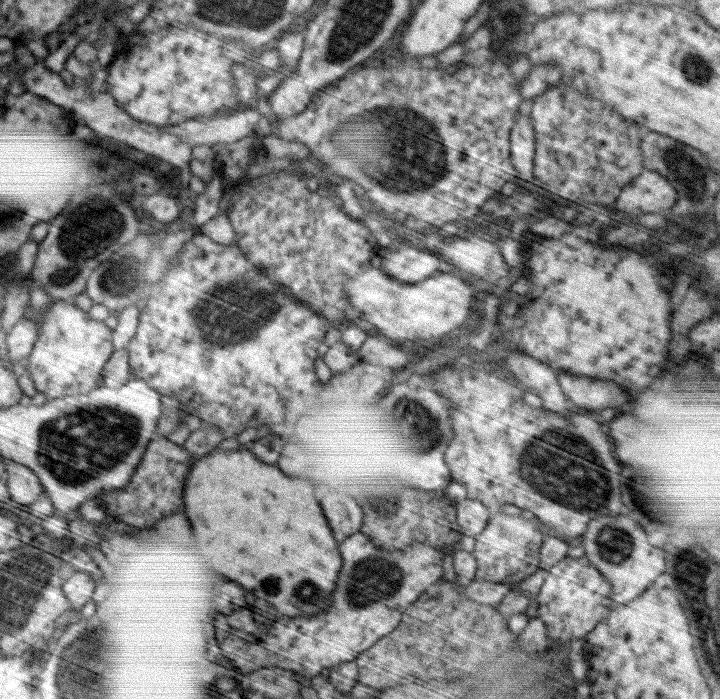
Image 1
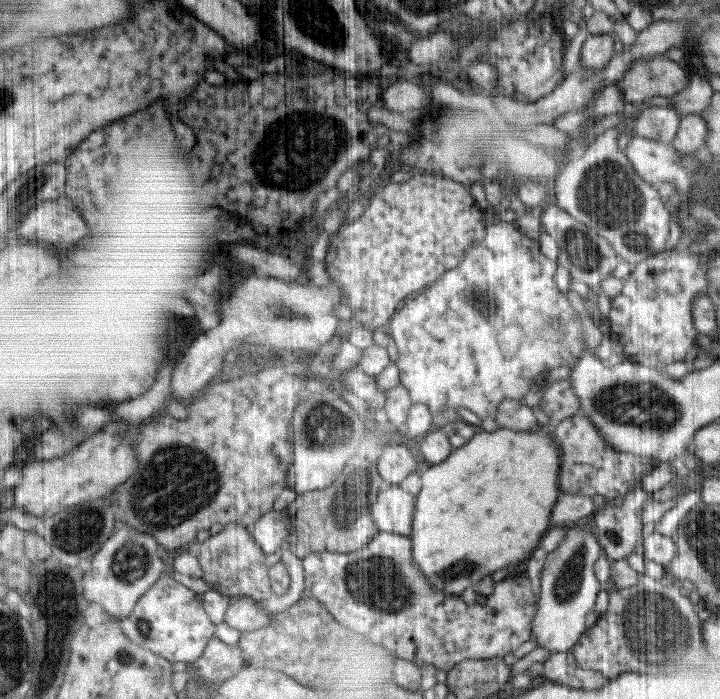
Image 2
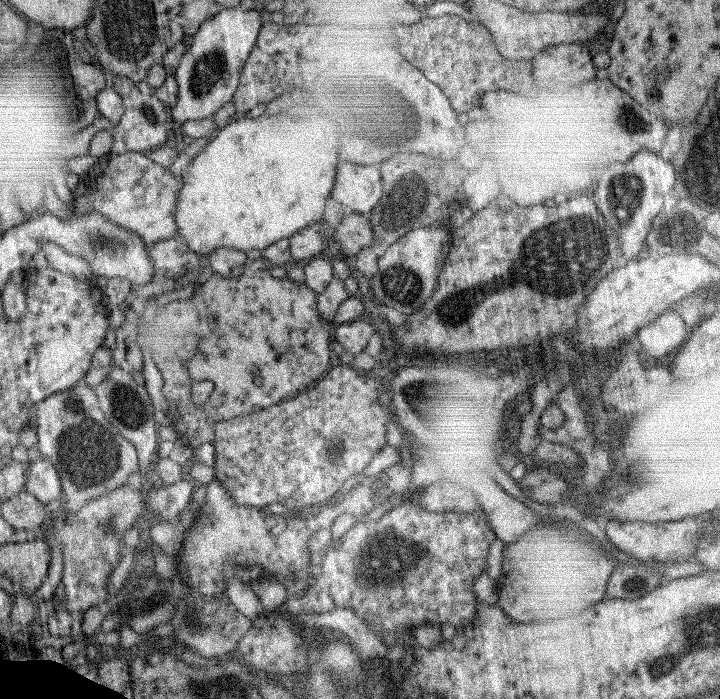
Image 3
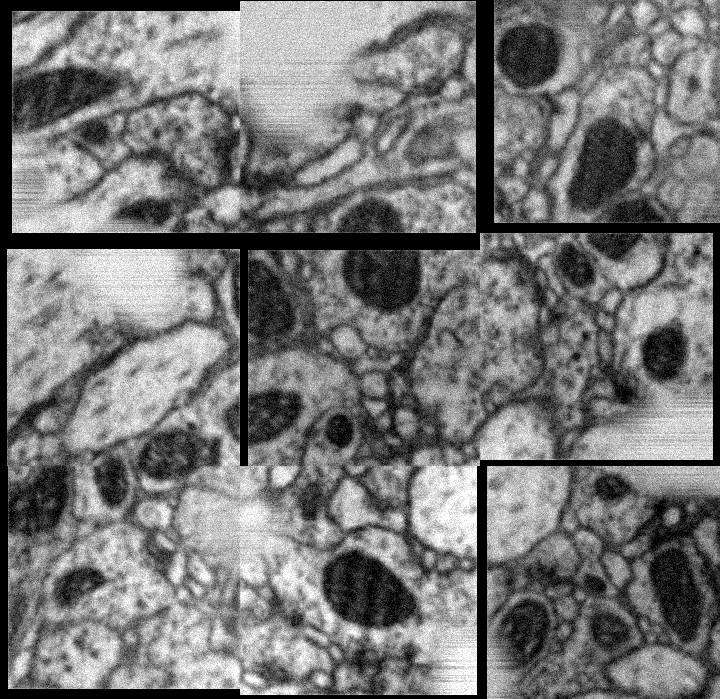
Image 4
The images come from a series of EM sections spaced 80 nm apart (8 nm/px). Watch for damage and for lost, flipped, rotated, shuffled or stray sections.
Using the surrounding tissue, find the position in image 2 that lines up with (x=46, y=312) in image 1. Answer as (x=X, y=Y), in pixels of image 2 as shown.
(x=667, y=278)

